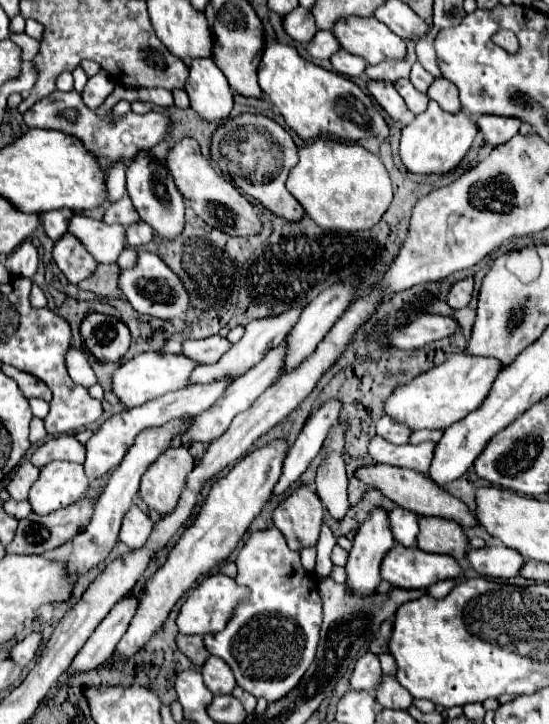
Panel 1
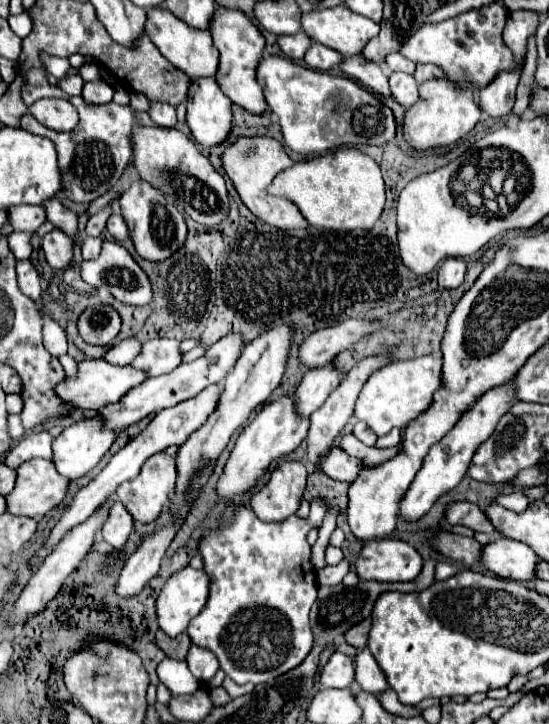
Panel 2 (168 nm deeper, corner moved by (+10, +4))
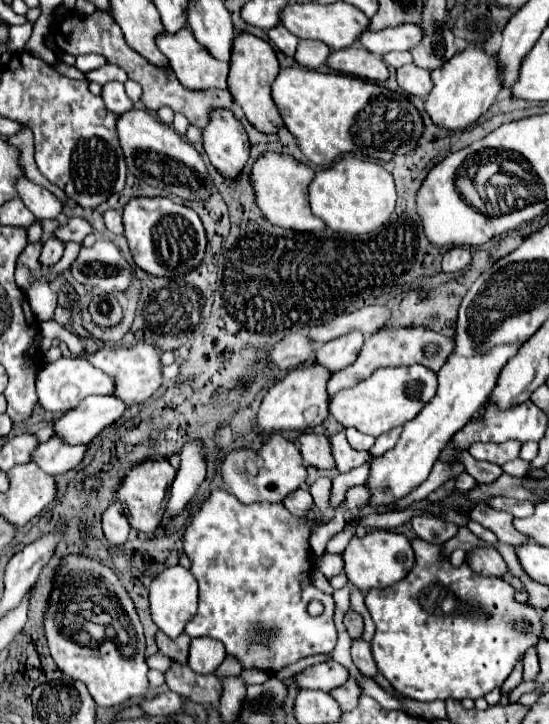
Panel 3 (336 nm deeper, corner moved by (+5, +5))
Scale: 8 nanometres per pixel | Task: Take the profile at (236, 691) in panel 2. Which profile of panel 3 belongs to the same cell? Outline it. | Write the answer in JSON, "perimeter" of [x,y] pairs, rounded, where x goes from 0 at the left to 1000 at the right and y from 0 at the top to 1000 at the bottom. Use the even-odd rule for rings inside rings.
{"perimeter":[[[444,925],[437,935],[450,946],[459,946],[479,945],[490,936],[490,932],[477,925]]]}

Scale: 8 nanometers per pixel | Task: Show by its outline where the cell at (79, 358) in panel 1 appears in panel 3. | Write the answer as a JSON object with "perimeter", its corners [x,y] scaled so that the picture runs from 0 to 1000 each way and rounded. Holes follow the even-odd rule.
{"perimeter":[[[71,387],[64,390],[64,395],[53,398],[49,403],[49,414],[56,420],[56,428],[64,434],[64,439],[71,445],[86,445],[97,442],[100,434],[100,423],[104,423],[104,403],[97,403],[86,392],[86,387]]]}

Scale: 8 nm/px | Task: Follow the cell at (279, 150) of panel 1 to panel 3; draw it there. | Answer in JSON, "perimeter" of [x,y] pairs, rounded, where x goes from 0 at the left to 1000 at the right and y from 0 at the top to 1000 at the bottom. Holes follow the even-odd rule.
{"perimeter":[[[505,210],[475,213],[457,232],[457,257],[464,262],[464,276],[479,298],[501,312],[541,318],[541,320],[592,318],[588,304],[570,298],[563,290],[559,257],[570,249],[570,243],[574,243],[574,235],[563,227],[545,227],[537,218],[519,218],[515,213],[505,213]]]}

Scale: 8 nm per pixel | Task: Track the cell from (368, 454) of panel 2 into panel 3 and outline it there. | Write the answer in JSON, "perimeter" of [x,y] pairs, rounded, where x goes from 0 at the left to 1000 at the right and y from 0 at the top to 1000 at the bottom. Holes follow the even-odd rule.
{"perimeter":[[[617,597],[617,599],[607,602],[603,619],[607,619],[607,630],[614,635],[614,649],[625,652],[625,655],[650,646],[650,644],[668,641],[672,635],[679,635],[679,630],[672,624],[654,624],[654,622],[639,619],[628,597]]]}

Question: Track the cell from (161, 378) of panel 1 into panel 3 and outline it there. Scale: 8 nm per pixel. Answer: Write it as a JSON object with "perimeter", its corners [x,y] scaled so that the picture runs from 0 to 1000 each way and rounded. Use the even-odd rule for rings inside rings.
{"perimeter":[[[107,494],[104,500],[82,503],[75,517],[67,517],[67,547],[71,558],[89,569],[122,569],[137,564],[148,552],[169,544],[206,544],[209,525],[195,519],[188,511],[173,508],[158,494]]]}

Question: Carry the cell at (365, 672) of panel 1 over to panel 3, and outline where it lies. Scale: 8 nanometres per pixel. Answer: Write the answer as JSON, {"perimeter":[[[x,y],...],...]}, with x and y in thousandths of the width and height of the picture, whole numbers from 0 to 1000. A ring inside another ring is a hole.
{"perimeter":[[[596,912],[588,917],[574,917],[574,920],[545,928],[537,936],[548,950],[603,956],[607,950],[617,950],[621,945],[632,942],[636,925],[610,912]]]}

